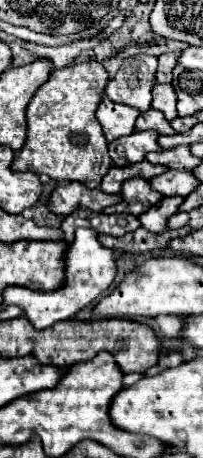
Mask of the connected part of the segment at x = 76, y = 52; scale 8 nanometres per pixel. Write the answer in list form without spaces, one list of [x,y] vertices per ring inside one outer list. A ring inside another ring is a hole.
[[[92,38],[92,40],[82,40],[82,42],[76,42],[70,46],[56,46],[56,48],[42,46],[42,58],[50,60],[56,68],[62,68],[62,66],[68,66],[76,56],[80,56],[82,50],[94,48],[98,44],[98,40],[100,38]]]

